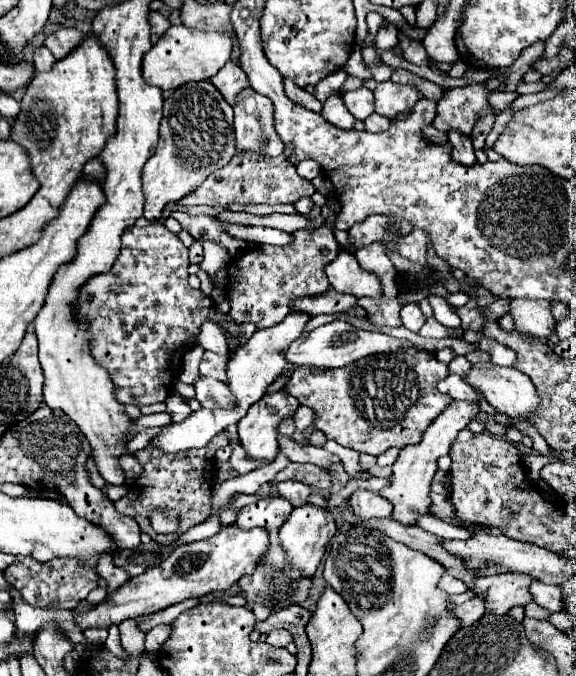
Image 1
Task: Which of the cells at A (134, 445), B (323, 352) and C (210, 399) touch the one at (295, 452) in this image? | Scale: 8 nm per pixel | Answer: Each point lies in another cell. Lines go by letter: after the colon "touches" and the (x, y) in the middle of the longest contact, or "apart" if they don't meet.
A: apart
B: apart
C: apart

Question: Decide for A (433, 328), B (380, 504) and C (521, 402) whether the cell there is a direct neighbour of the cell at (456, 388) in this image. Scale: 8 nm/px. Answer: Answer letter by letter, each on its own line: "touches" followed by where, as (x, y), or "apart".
A: apart
B: apart
C: touches (467, 382)

